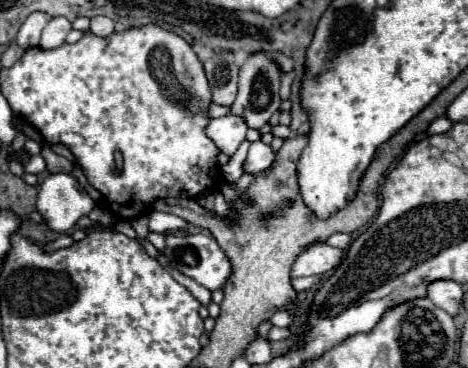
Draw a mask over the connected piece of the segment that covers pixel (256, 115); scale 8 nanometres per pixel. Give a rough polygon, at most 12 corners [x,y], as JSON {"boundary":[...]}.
{"boundary":[[268,52],[240,68],[232,114],[262,128],[280,108],[280,78]]}

